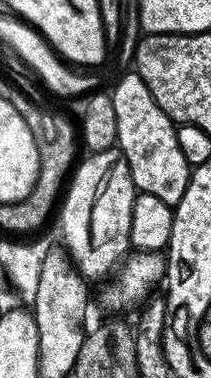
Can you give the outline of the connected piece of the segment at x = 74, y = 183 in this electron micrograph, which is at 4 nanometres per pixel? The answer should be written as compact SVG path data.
M119 149L97 150L87 157L84 163L81 161L73 169L58 206L60 238L64 241L63 249L81 277L85 280L104 280L129 253L132 244L130 212L134 212L134 200L138 191Z

